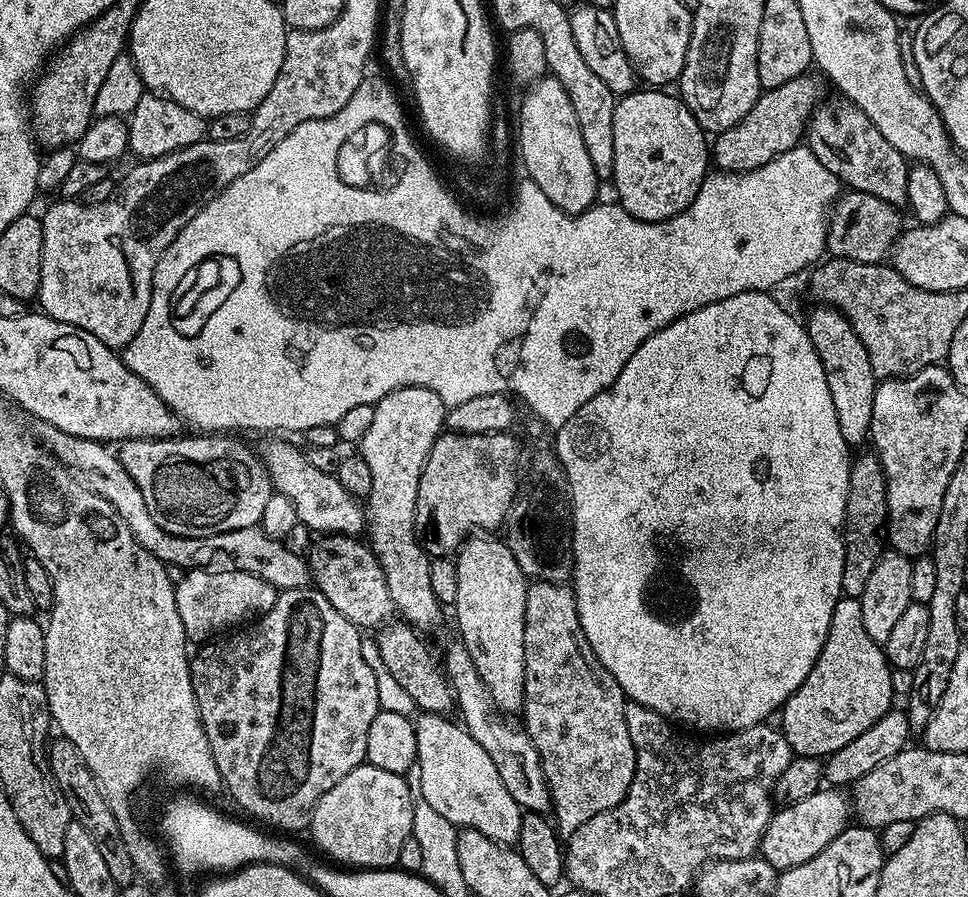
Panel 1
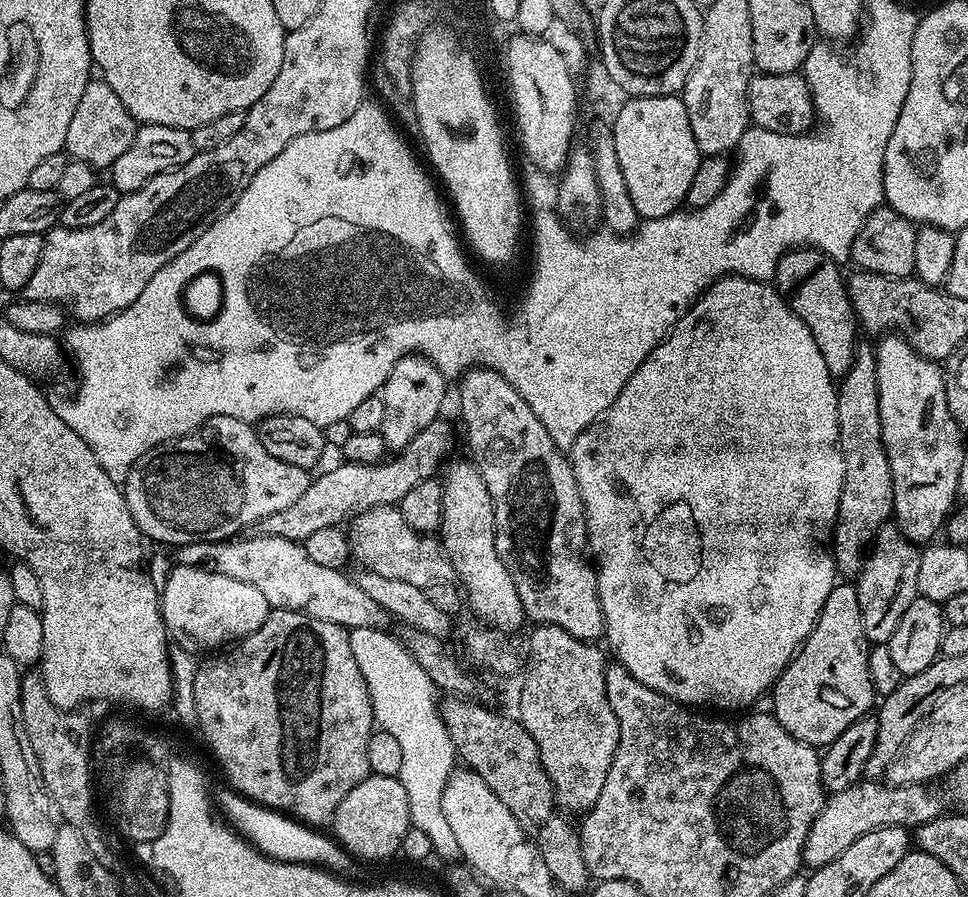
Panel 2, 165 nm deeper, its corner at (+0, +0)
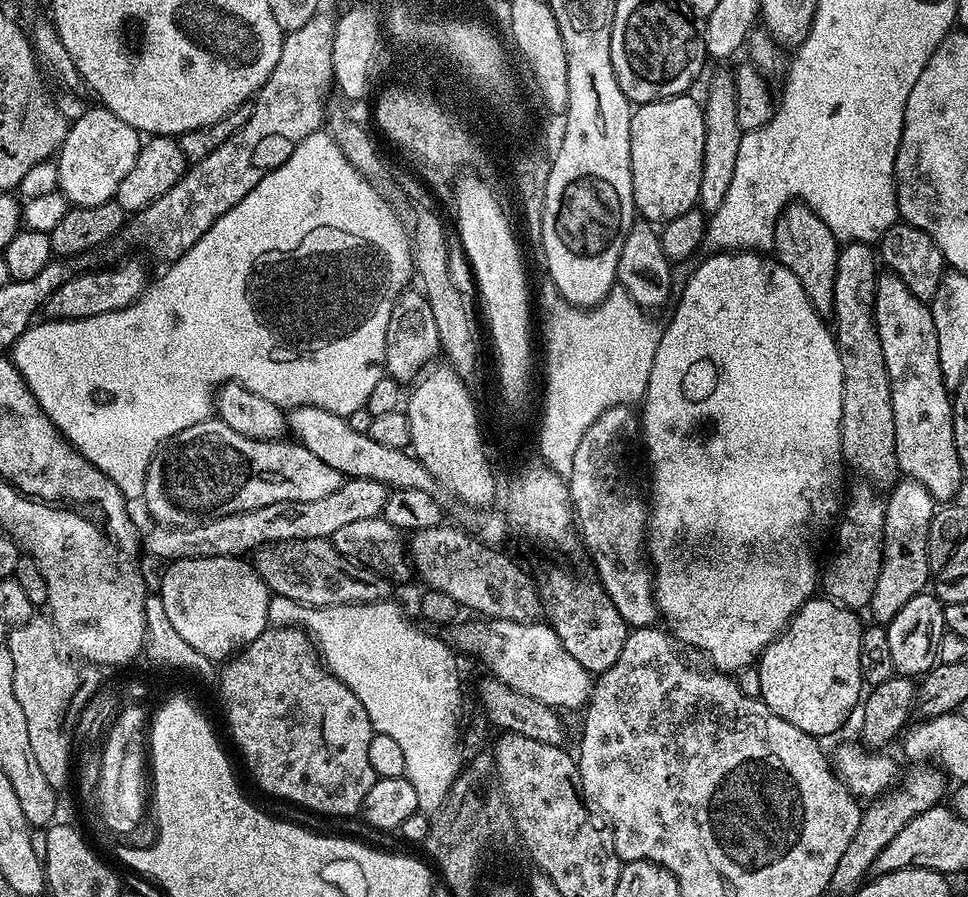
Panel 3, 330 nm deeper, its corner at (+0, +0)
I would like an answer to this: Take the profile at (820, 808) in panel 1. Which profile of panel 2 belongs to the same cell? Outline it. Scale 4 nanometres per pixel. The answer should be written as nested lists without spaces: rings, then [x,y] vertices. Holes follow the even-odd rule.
[[[864,778],[851,784],[846,790],[831,793],[825,799],[823,808],[813,818],[804,838],[802,864],[808,870],[826,866],[850,846],[862,834],[875,828],[895,828],[897,826],[915,826],[933,820],[945,811],[944,804],[931,792],[928,784],[895,784],[877,782]]]

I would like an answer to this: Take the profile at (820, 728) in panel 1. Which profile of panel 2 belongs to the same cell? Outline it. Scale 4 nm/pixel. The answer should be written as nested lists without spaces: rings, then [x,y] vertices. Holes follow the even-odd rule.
[[[837,582],[812,633],[770,689],[771,711],[795,740],[813,746],[833,744],[849,726],[873,711],[877,695],[870,682],[869,647],[862,630],[862,606],[858,606],[856,585]]]

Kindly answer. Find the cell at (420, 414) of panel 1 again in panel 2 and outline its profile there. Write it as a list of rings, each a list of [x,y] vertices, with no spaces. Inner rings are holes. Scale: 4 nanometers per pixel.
[[[419,354],[404,356],[403,359],[396,363],[394,370],[390,370],[382,389],[384,405],[386,406],[386,418],[382,418],[379,433],[384,437],[385,449],[399,450],[405,448],[416,435],[422,430],[426,430],[426,426],[430,426],[438,419],[441,415],[440,407],[444,404],[444,384],[446,384],[446,377],[424,356]]]

